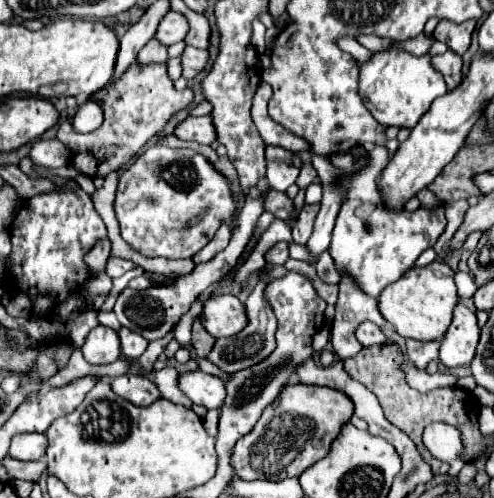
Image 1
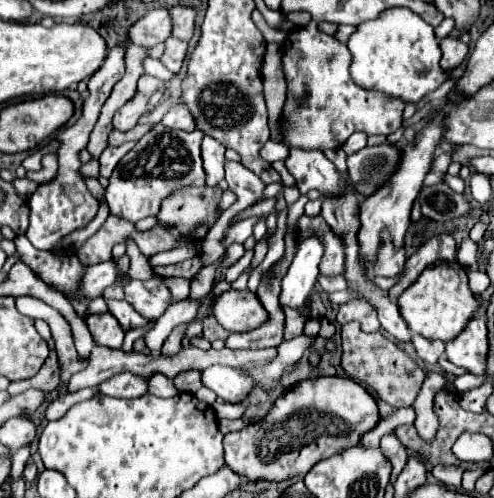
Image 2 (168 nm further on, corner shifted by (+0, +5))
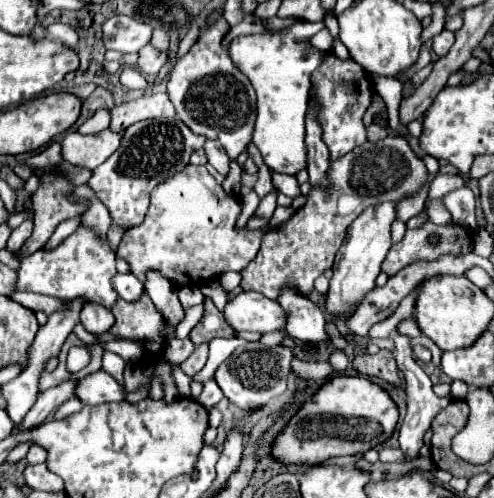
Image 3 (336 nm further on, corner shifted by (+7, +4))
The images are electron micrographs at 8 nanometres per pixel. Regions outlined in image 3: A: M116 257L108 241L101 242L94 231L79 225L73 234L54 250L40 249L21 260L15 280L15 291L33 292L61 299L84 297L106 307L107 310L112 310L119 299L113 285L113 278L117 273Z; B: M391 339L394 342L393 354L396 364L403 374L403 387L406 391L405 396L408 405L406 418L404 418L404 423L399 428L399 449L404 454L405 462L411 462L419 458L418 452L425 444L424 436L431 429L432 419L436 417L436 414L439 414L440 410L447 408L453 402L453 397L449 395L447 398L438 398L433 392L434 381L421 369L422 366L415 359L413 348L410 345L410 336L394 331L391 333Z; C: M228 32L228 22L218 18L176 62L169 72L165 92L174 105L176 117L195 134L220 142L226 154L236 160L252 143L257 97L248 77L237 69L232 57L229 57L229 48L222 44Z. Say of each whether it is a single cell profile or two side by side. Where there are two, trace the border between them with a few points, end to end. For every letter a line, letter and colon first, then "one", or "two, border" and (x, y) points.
A: one
B: one
C: one

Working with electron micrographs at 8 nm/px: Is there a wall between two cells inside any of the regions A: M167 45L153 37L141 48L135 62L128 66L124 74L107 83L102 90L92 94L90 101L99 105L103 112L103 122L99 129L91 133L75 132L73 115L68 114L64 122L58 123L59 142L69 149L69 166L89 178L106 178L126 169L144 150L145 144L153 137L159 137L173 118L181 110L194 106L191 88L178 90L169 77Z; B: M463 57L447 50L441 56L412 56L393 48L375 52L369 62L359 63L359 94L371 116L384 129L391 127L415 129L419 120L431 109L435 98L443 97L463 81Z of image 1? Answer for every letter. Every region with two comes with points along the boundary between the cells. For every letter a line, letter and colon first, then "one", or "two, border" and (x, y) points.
A: two, border (136, 61), (143, 63), (165, 61)
B: two, border (431, 58), (430, 63), (442, 77), (447, 91)

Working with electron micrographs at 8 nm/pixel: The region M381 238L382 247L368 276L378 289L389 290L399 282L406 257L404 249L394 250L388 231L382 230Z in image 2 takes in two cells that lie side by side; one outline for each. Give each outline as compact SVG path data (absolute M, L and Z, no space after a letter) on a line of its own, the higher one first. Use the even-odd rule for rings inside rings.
M382 230L381 238L382 247L379 250L371 272L383 278L400 276L404 270L406 260L405 251L404 249L394 250L388 231Z
M369 271L368 276L370 277L370 280L374 282L374 285L377 286L378 289L382 290L389 290L390 287L393 287L393 285L396 285L396 283L399 282L400 276L396 276L393 278L383 278L378 277L373 272Z

